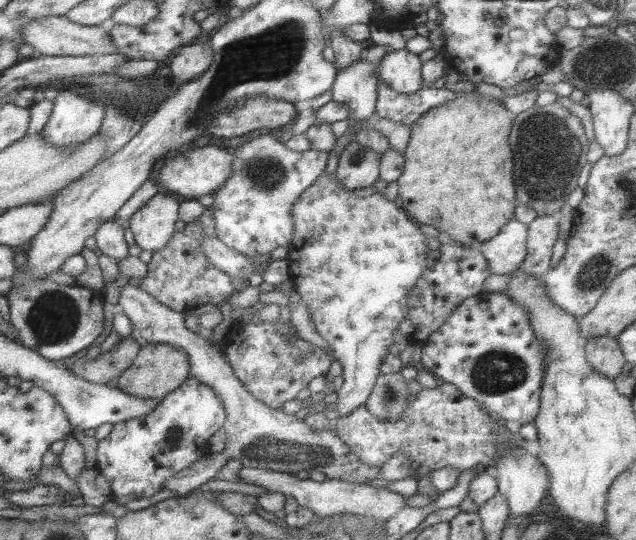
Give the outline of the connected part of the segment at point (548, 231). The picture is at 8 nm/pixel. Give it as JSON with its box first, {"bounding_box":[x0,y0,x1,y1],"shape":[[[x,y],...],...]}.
{"bounding_box":[522,215,559,278],"shape":[[[559,215],[537,216],[528,224],[527,254],[522,269],[534,277],[542,278],[550,271],[550,261],[558,238]]]}

